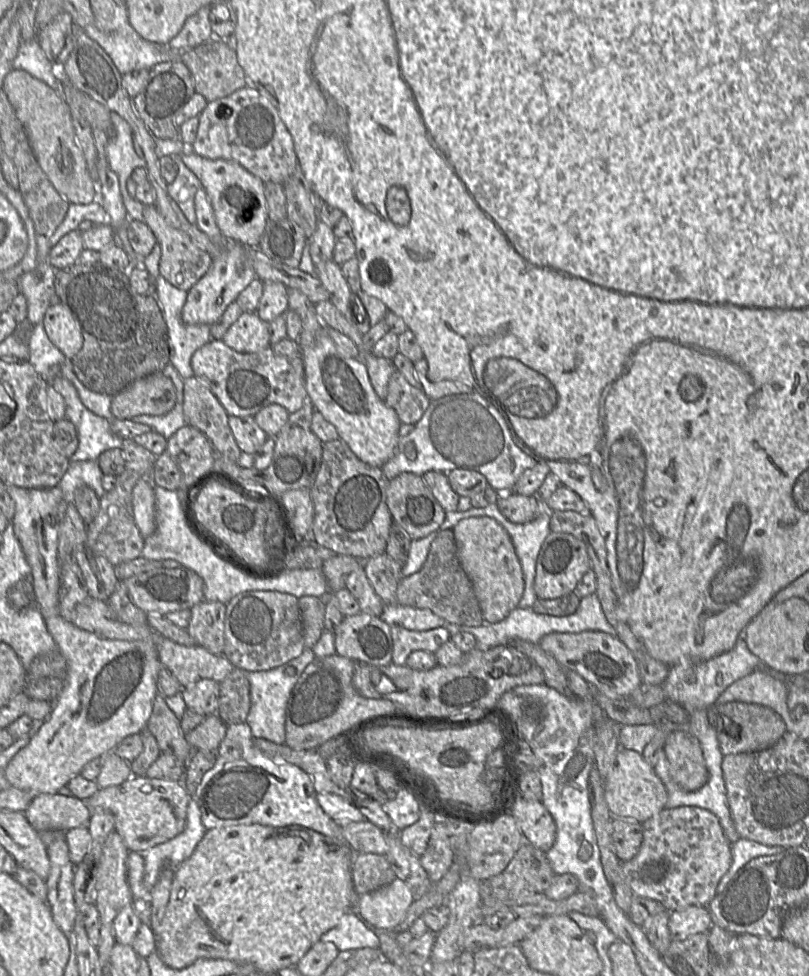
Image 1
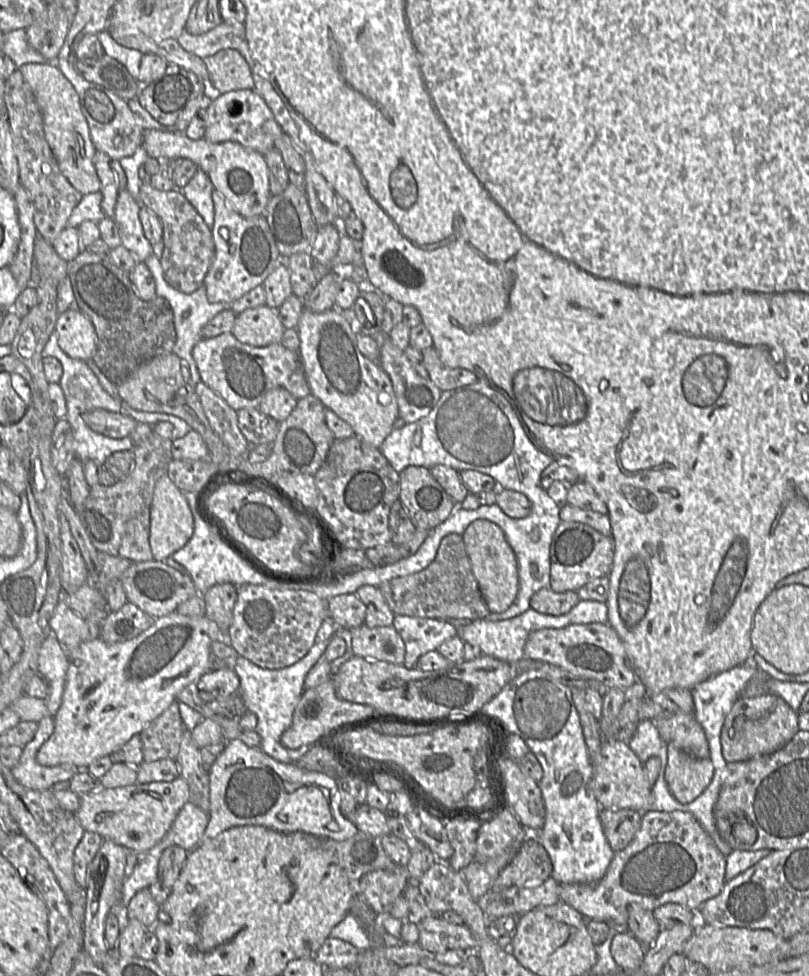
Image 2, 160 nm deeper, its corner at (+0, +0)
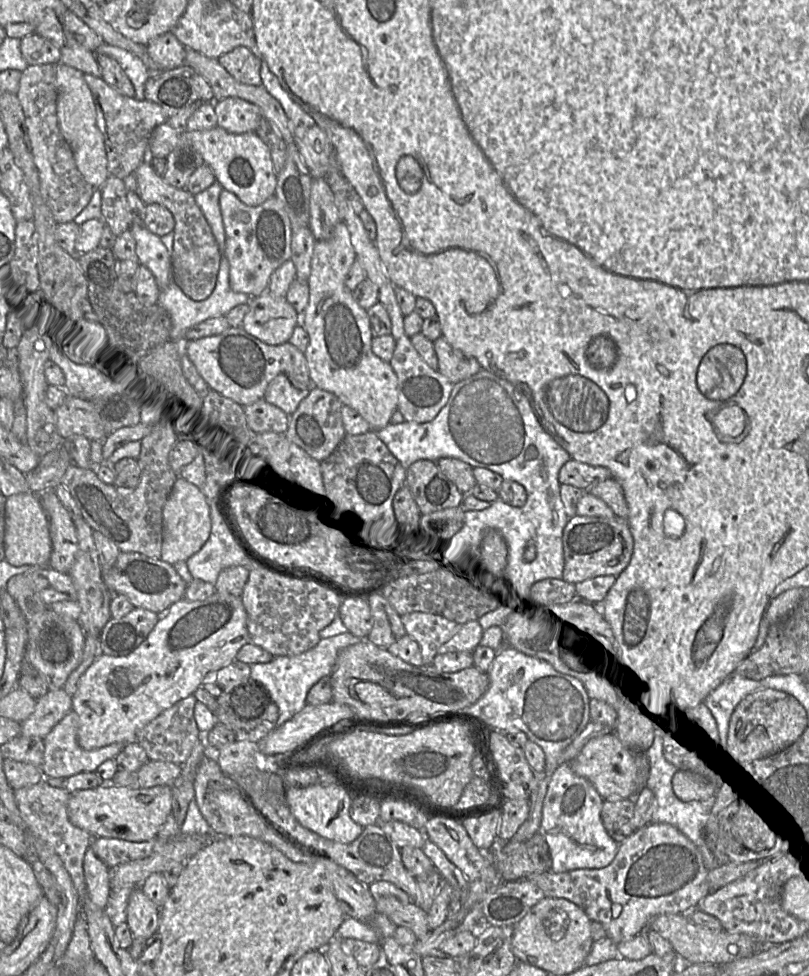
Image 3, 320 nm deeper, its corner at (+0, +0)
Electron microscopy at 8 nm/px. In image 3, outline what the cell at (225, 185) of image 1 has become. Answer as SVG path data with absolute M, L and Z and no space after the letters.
M166 123L156 126L148 141L148 155L166 158L179 144L191 144L201 154L223 189L233 193L248 206L258 206L274 195L277 175L273 168L270 151L256 131L232 134L218 126L203 131L176 131Z

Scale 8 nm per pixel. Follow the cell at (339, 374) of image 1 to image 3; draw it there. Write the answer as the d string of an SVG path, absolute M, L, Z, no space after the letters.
M343 221L336 224L330 238L315 240L308 278L309 299L300 318L300 325L309 335L304 355L311 386L331 392L345 406L356 410L368 422L370 431L379 431L390 423L391 416L398 407L397 377L390 364L373 353L371 349L373 336L367 311L357 303L352 291L345 285L347 273L355 260L356 252L349 230Z

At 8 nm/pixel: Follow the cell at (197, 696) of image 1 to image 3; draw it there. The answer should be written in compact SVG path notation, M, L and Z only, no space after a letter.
M238 660L218 670L215 675L210 675L209 682L202 683L202 687L215 698L231 691L238 685L250 679L250 665Z

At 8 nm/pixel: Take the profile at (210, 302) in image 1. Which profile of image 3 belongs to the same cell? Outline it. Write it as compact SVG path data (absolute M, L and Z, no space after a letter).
M222 189L219 206L225 230L224 255L229 262L229 284L233 291L250 297L267 291L270 275L291 258L292 225L276 196L258 206L248 206Z

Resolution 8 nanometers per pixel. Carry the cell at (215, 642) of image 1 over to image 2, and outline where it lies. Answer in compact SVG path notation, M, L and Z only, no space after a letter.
M231 583L216 584L203 594L205 616L214 621L223 633L228 632L232 623L237 596L238 588Z

